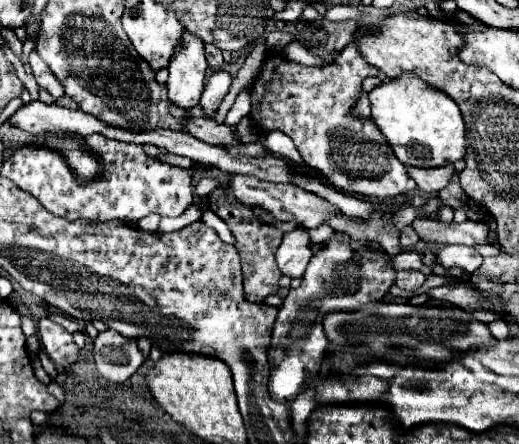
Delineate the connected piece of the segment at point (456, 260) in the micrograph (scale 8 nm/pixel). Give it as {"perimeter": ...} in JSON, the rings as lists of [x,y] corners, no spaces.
{"perimeter":[[[441,246],[435,262],[447,270],[461,268],[465,274],[473,274],[481,266],[483,256],[473,246]]]}

